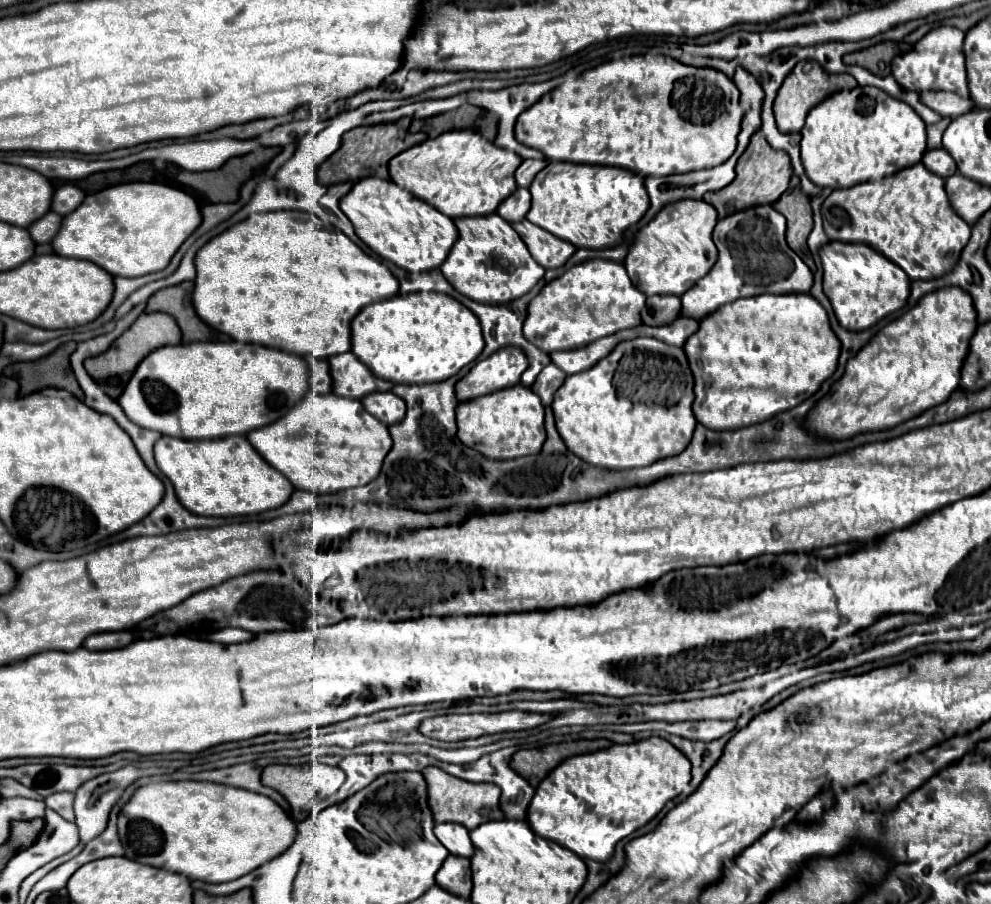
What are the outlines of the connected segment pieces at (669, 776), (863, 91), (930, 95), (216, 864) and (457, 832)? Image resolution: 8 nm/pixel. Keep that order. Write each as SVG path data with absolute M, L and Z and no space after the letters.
M653 736L633 744L613 744L597 752L571 756L551 770L551 774L547 774L547 778L543 778L535 790L527 810L527 822L537 836L575 852L583 860L609 862L615 854L617 842L653 820L663 810L667 800L681 794L689 780L691 762L663 738Z
M873 86L843 90L819 102L807 114L801 136L801 162L807 178L821 188L833 190L895 174L921 162L927 150L925 122L917 112Z
M929 90L929 92L921 92L919 98L923 98L925 106L929 106L931 110L935 110L937 114L947 116L947 118L957 118L957 116L961 116L973 108L971 100L965 100L953 92Z
M157 782L141 786L123 806L119 814L119 838L129 860L183 874L189 880L221 884L237 880L281 856L295 842L297 826L271 798L243 788L211 782Z
M437 824L435 836L449 850L449 854L461 856L461 858L471 858L473 842L469 838L469 832L463 826L459 826L459 824Z

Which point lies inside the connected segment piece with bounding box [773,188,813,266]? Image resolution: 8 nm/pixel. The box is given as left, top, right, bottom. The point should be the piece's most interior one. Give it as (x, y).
(794, 205)

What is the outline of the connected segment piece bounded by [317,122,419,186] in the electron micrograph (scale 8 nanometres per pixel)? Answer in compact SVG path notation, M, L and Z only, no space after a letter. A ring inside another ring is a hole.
M385 122L385 124L373 124L373 126L359 126L349 130L343 136L341 148L331 154L319 168L317 168L317 178L321 184L331 186L339 182L357 182L365 176L377 176L383 180L389 180L387 174L387 164L393 156L397 156L403 148L409 148L417 144L419 138L417 134L409 134L405 128L397 132L397 122Z

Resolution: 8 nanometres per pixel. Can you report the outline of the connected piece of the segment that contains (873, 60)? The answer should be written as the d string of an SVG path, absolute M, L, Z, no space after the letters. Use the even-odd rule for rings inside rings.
M881 42L875 46L869 46L861 52L847 54L843 60L845 64L859 64L867 70L871 70L875 76L889 76L891 74L891 58L895 56L895 42Z

